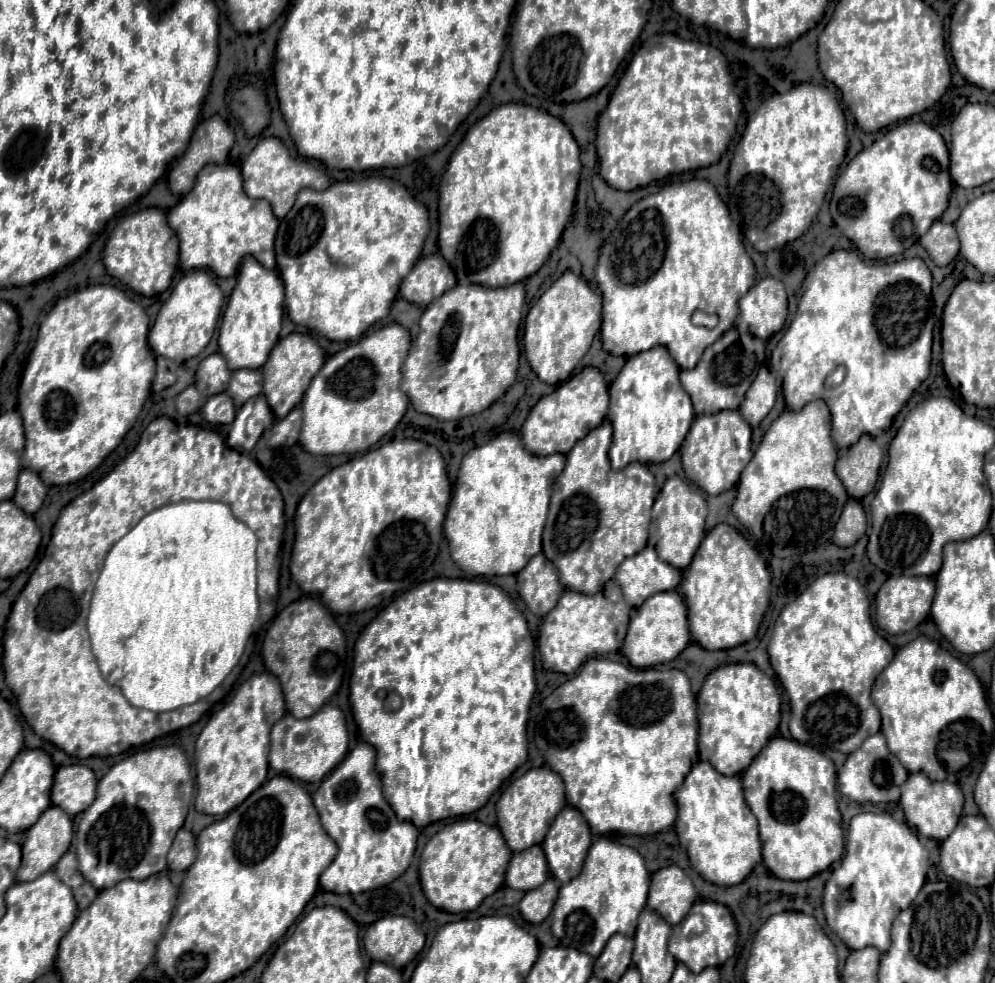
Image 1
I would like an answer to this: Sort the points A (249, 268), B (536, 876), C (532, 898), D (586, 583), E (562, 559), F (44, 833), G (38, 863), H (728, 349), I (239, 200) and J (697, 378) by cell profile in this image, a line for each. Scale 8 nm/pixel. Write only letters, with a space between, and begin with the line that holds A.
A
B
C
D E
F G
H J
I

